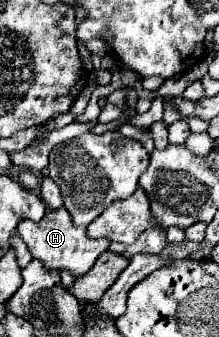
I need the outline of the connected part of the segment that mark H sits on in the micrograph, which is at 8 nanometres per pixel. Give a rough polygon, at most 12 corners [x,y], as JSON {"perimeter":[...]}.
{"perimeter":[[66,208],[16,230],[48,270],[84,276],[108,250]]}

